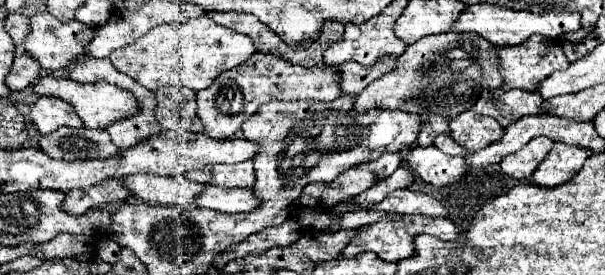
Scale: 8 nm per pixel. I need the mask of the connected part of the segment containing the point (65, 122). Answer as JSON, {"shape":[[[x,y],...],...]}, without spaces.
{"shape":[[[43,96],[39,98],[31,110],[29,110],[29,120],[37,126],[39,134],[45,136],[61,126],[73,126],[79,128],[83,126],[81,120],[77,116],[73,116],[73,108],[71,104],[59,100],[59,98],[51,98],[51,96]]]}

